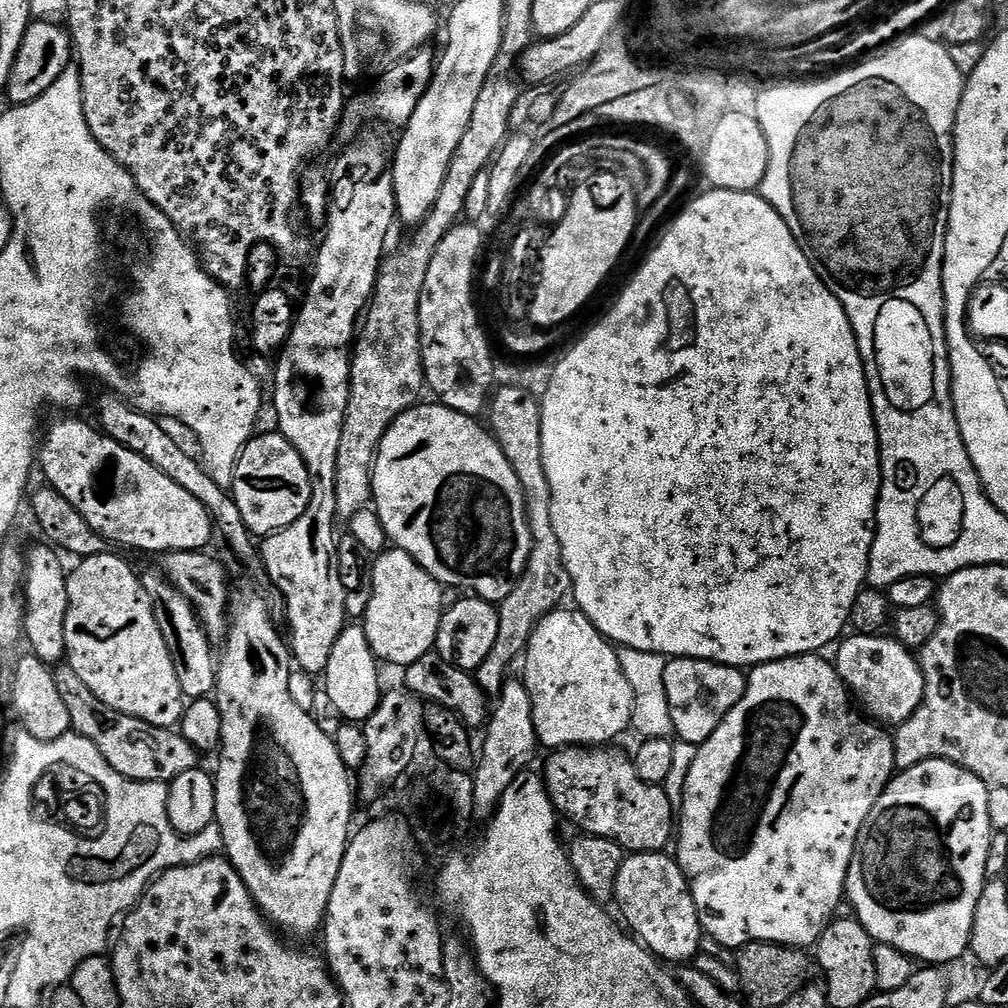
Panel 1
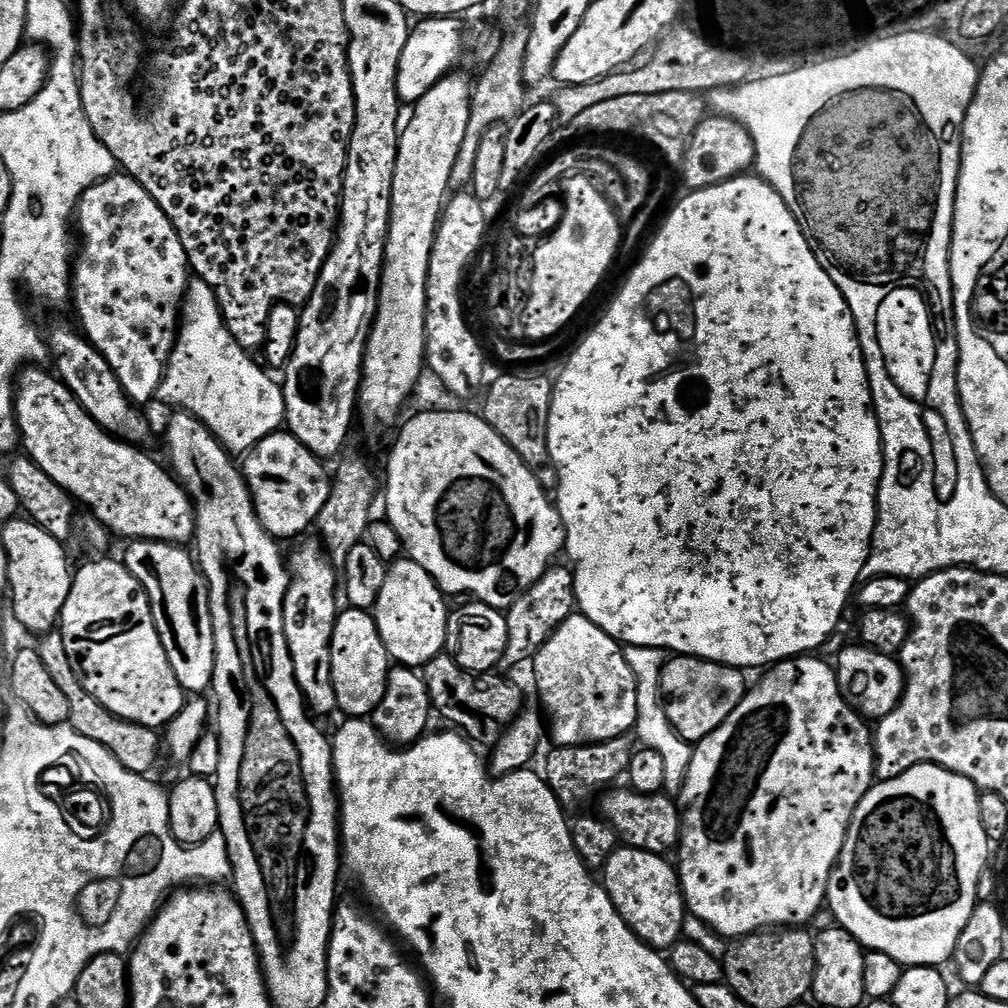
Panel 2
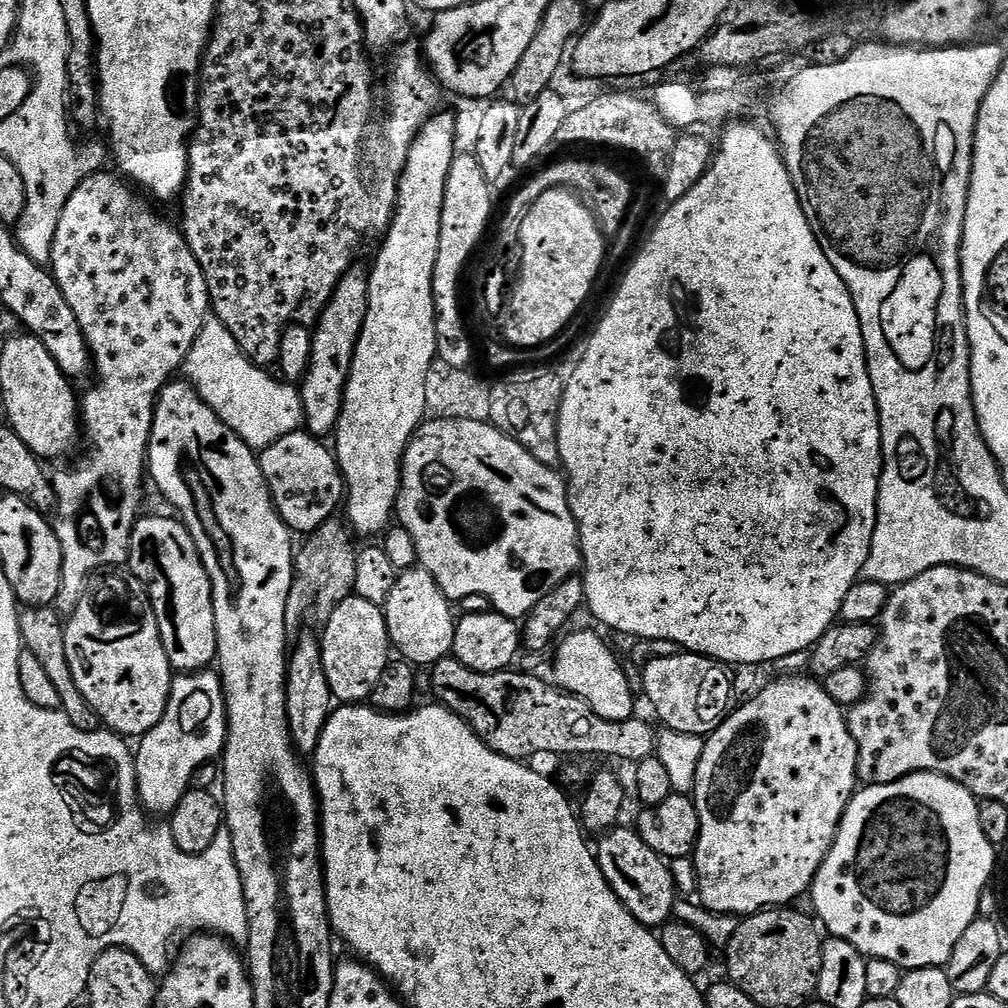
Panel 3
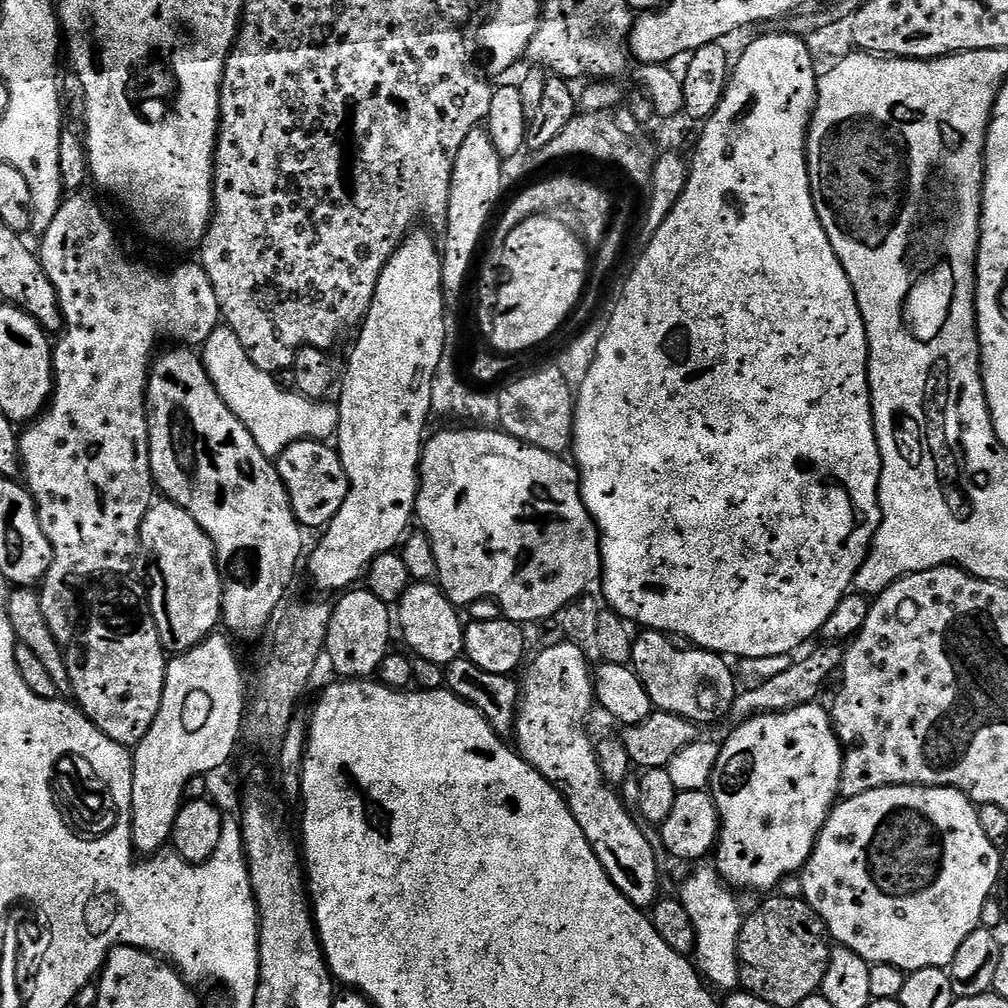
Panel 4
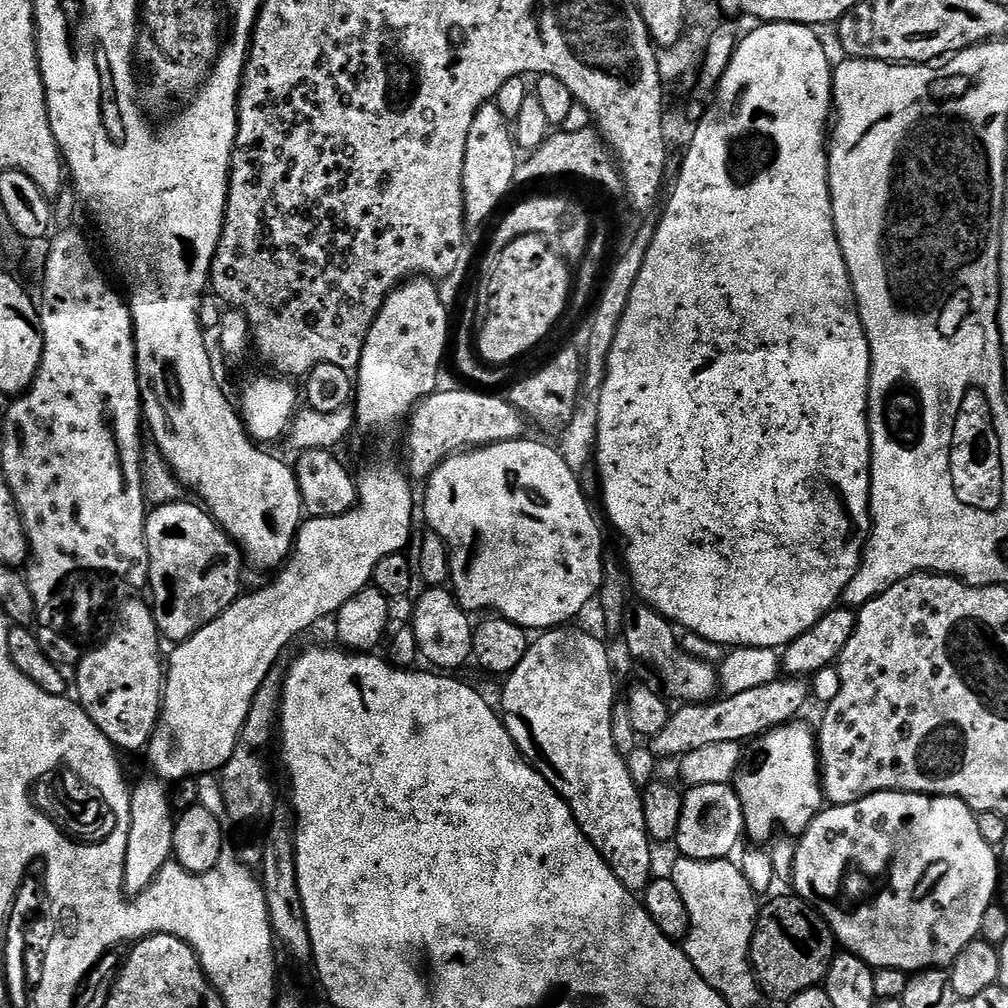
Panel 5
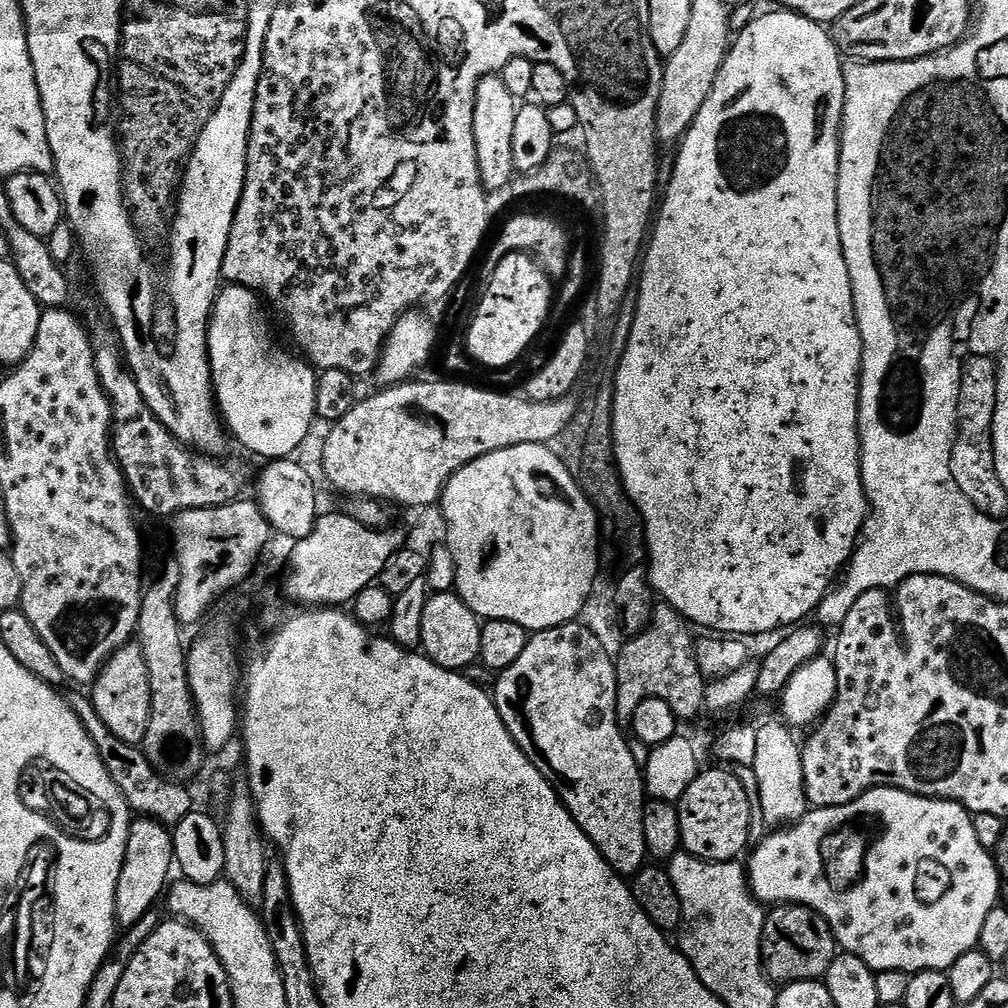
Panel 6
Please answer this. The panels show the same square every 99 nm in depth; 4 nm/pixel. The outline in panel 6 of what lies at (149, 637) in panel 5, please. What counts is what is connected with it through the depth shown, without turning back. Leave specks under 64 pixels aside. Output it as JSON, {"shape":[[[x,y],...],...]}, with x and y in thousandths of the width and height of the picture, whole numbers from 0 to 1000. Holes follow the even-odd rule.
{"shape":[[[128,637],[103,656],[98,671],[89,683],[91,698],[101,716],[121,732],[121,736],[142,739],[146,718],[149,716],[149,673],[145,669],[145,653],[141,653],[138,638]]]}

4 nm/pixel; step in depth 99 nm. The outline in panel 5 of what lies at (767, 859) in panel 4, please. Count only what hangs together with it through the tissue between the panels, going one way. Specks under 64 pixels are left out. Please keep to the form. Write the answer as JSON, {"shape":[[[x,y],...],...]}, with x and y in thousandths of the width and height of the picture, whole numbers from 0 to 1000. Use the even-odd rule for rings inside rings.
{"shape":[[[795,716],[773,718],[757,730],[745,735],[743,744],[737,751],[734,762],[728,771],[728,781],[736,796],[738,824],[746,835],[758,835],[769,827],[770,821],[779,821],[787,831],[798,828],[804,815],[818,801],[817,785],[813,783],[813,748],[810,741],[811,727],[806,726]]]}

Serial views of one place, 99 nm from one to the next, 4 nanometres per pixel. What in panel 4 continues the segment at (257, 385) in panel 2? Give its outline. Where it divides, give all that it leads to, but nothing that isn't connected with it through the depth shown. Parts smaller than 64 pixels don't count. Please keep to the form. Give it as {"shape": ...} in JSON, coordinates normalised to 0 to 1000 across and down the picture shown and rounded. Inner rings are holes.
{"shape":[[[224,323],[214,325],[200,342],[200,356],[208,379],[212,379],[220,399],[224,399],[224,403],[228,403],[232,412],[242,420],[244,427],[248,427],[260,450],[275,454],[286,442],[297,437],[325,438],[332,434],[334,402],[305,397],[293,387],[281,389],[274,378],[277,376],[271,370],[256,367],[256,363],[248,359],[248,351],[240,347],[240,339],[236,339],[236,331],[232,331],[232,327]]]}

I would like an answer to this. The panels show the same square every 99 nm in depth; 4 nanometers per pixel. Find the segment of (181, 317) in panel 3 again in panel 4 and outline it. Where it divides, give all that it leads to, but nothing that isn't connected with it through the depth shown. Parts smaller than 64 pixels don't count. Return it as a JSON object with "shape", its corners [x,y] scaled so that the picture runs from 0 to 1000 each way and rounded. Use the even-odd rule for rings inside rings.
{"shape":[[[71,192],[66,195],[61,201],[58,212],[54,212],[54,220],[50,220],[50,224],[43,230],[42,237],[44,238],[38,242],[38,253],[42,264],[44,265],[44,270],[50,276],[50,280],[54,280],[54,288],[58,292],[58,300],[60,301],[60,307],[63,313],[63,320],[66,322],[65,328],[55,338],[53,347],[52,347],[52,375],[54,378],[54,384],[52,386],[52,395],[47,405],[40,410],[39,414],[27,422],[19,430],[19,453],[22,461],[22,476],[26,481],[29,492],[32,493],[32,498],[36,502],[36,513],[38,518],[42,522],[42,530],[46,530],[46,534],[50,538],[52,543],[52,558],[50,565],[44,571],[44,574],[40,579],[40,596],[42,597],[42,607],[46,612],[46,617],[50,623],[50,627],[54,631],[55,635],[58,636],[62,641],[66,641],[74,636],[75,633],[75,612],[78,611],[79,607],[76,604],[75,593],[80,589],[81,585],[85,581],[84,575],[91,572],[95,567],[127,567],[131,563],[131,559],[136,559],[137,553],[139,552],[139,523],[143,517],[143,511],[146,510],[148,504],[151,503],[153,499],[153,477],[151,474],[151,463],[147,457],[147,407],[145,404],[145,394],[147,391],[147,370],[153,360],[153,350],[156,348],[155,340],[158,339],[159,333],[163,337],[171,337],[167,339],[174,339],[179,343],[200,343],[208,335],[208,331],[212,331],[214,325],[219,324],[220,314],[218,312],[218,305],[216,304],[216,292],[212,292],[212,284],[208,284],[208,276],[204,272],[204,268],[197,260],[190,260],[190,262],[179,262],[176,264],[172,270],[154,270],[151,266],[146,266],[143,262],[134,262],[131,258],[123,258],[123,250],[119,247],[119,242],[115,239],[115,230],[111,227],[111,222],[109,219],[103,215],[103,210],[99,207],[99,202],[95,198],[90,198],[89,195],[83,194],[84,192]]]}

